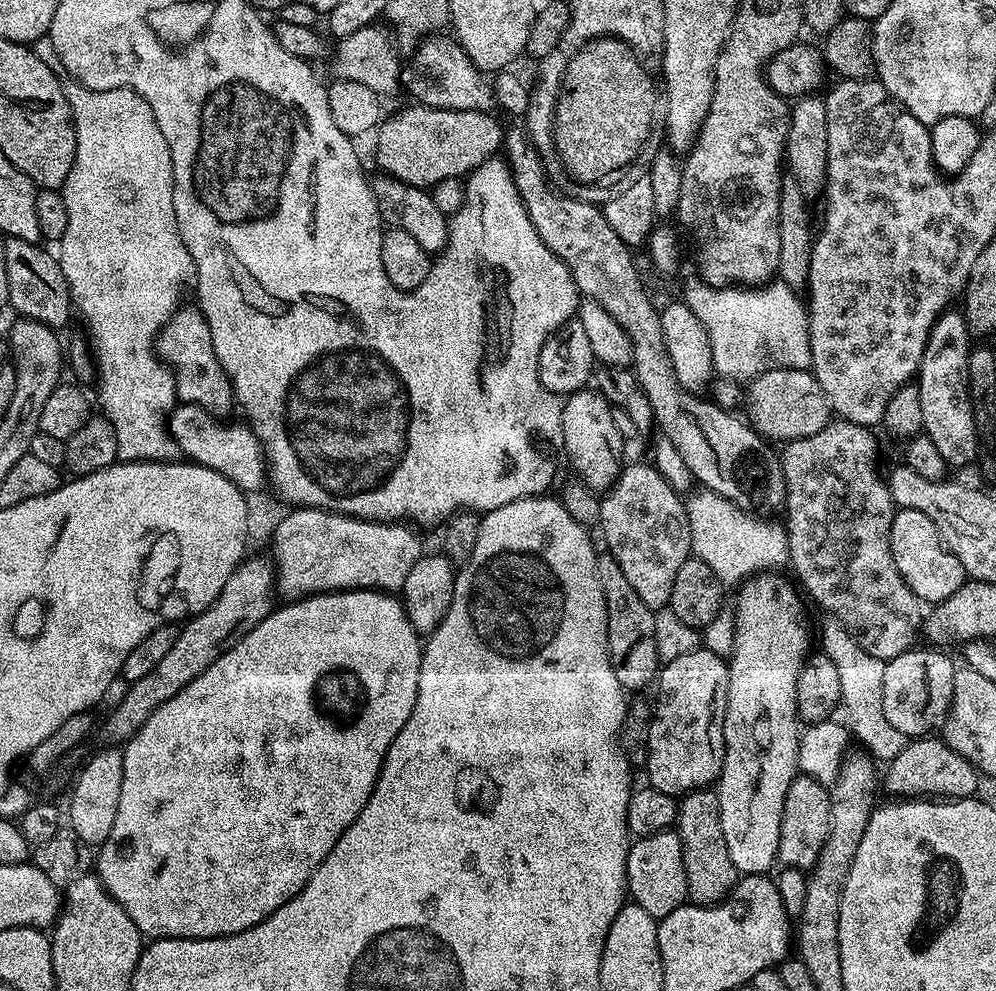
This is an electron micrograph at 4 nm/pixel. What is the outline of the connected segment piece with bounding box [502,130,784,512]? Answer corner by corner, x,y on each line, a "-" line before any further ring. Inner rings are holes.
505,131
502,141
503,151
510,157
510,167
512,170
512,181
514,186
520,188
520,197
530,214
530,222
538,230
538,238
546,242
546,246
560,261
567,266
570,274
576,277
576,288
587,299
598,302
608,314
624,330
632,340
632,362
631,369
640,379
642,390
650,398
650,406
654,413
654,424
657,429
664,428
663,439
672,444
675,451
680,452
680,456
686,466
689,467
690,474
694,477
697,485
703,486
707,491
718,492
722,498
735,500
739,508
745,510
760,510
765,508
772,512
784,507
784,472
778,467
777,453
768,452
769,441
761,436
755,428
746,426
740,420
732,417
733,413
722,410
715,402
703,404
699,395
690,394
680,386
678,378
672,373
672,363
670,354
664,348
662,338
661,322
658,315
657,305
652,305
648,301
648,292
640,285
640,272
636,269
636,264
632,261
633,249
622,242
614,234
614,229
610,222
606,222
603,211
594,203
578,202
575,195
559,196
550,185
544,181
543,157
538,155
535,148
530,146
527,131
520,132

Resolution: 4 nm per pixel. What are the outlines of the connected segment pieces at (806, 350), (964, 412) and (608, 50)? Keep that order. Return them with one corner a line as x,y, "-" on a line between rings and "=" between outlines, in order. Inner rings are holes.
776,278
759,286
717,286
695,282
685,290
682,303
694,310
698,322
706,326
706,338
710,338
710,354
714,354
715,375
733,382
748,382
752,377
768,371
770,366
782,368
812,367
810,334
808,333
808,309
798,297
797,289
=
949,310
936,320
923,351
916,375
921,395
923,433
937,447
951,467
964,466
977,459
980,443
973,420
973,406
969,398
969,354
972,336
961,311
=
601,38
592,40
570,58
560,84
560,97
556,103
552,143
555,155
567,172
580,184
598,184
606,176
622,169
639,157
649,143
652,118
658,110
658,88
652,85
646,69
640,65
641,57
624,40

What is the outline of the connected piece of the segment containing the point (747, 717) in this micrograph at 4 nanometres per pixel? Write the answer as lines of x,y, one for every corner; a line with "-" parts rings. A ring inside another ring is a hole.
757,574
751,580
745,580
743,584
739,585
737,592
740,593
736,596
736,612
734,611
736,633
734,634
732,651
727,657
728,697
726,698
726,714
724,715
724,761
714,791
718,798
723,837
726,838
726,847
730,852
730,859
740,874
750,876
771,873
773,871
772,863
774,865
777,863
778,842
782,830
782,810
786,802
786,794
790,790
790,782
794,782
798,775
796,763
798,762
798,746
800,745
802,724
796,714
796,682
800,667
804,665
810,649
808,649
808,620
804,617
803,606
800,605
801,593
795,587
793,588
780,577
780,574

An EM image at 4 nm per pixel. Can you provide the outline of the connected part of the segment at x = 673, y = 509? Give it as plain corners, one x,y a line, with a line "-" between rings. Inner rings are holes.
625,463
620,469
620,477
603,493
598,530
608,543
607,551
618,562
626,582
630,582
639,600
653,610
667,609
668,599
674,590
674,577
680,567
690,559
692,550
688,510
681,493
676,492
651,463

